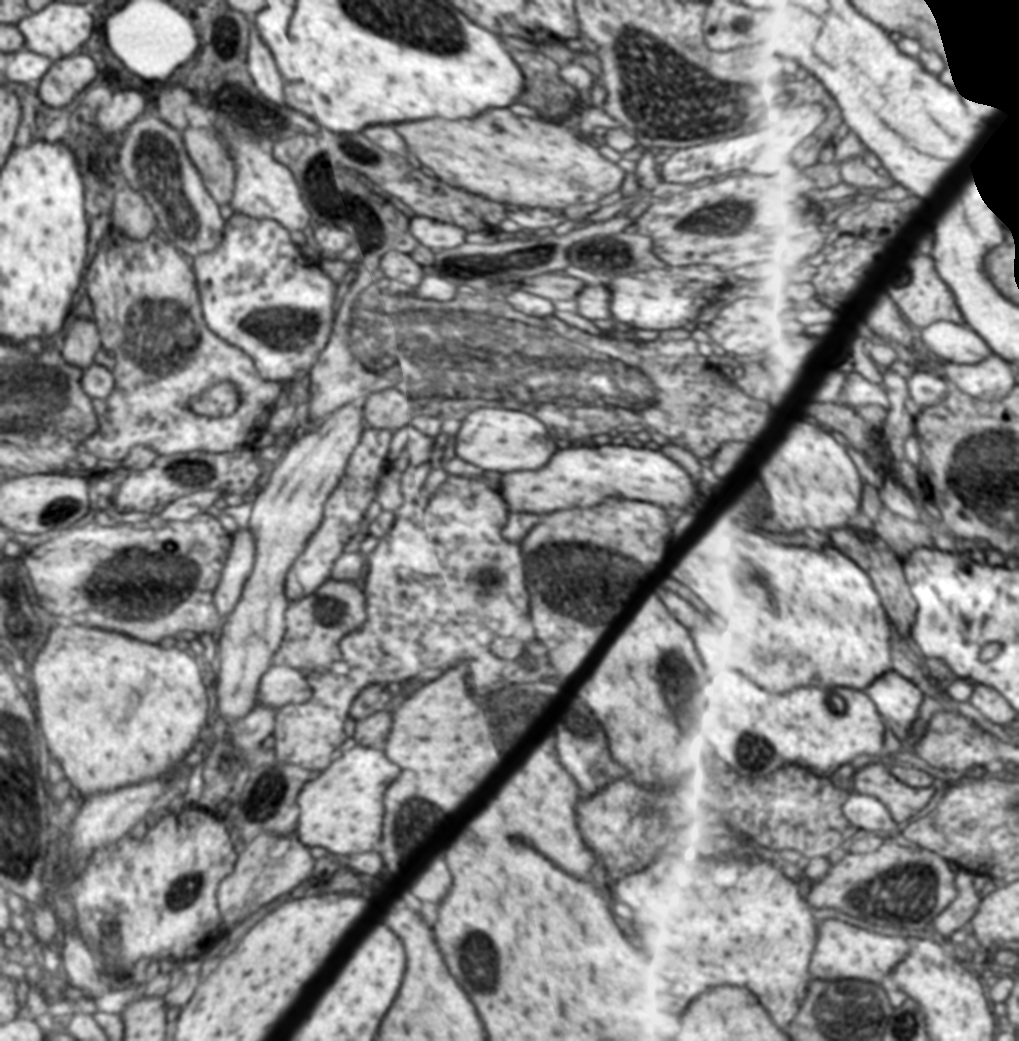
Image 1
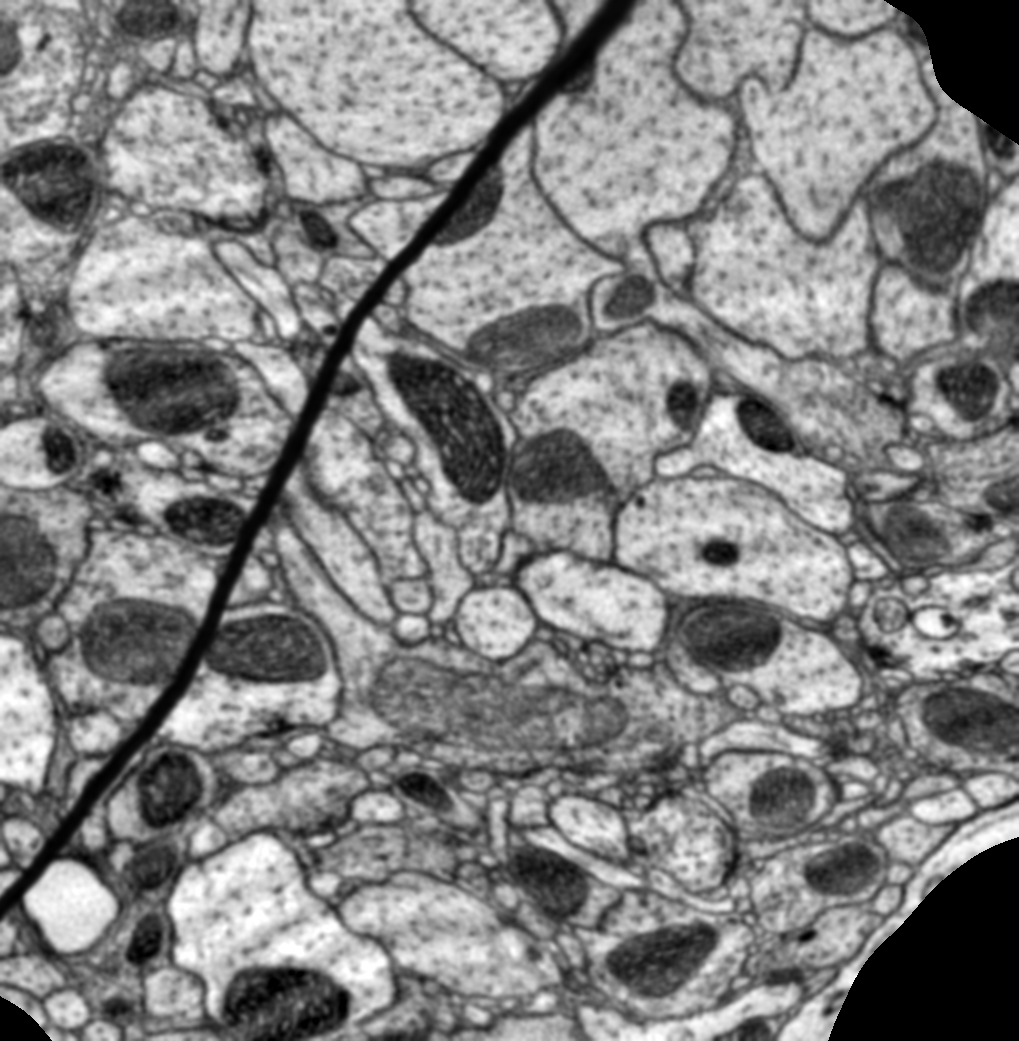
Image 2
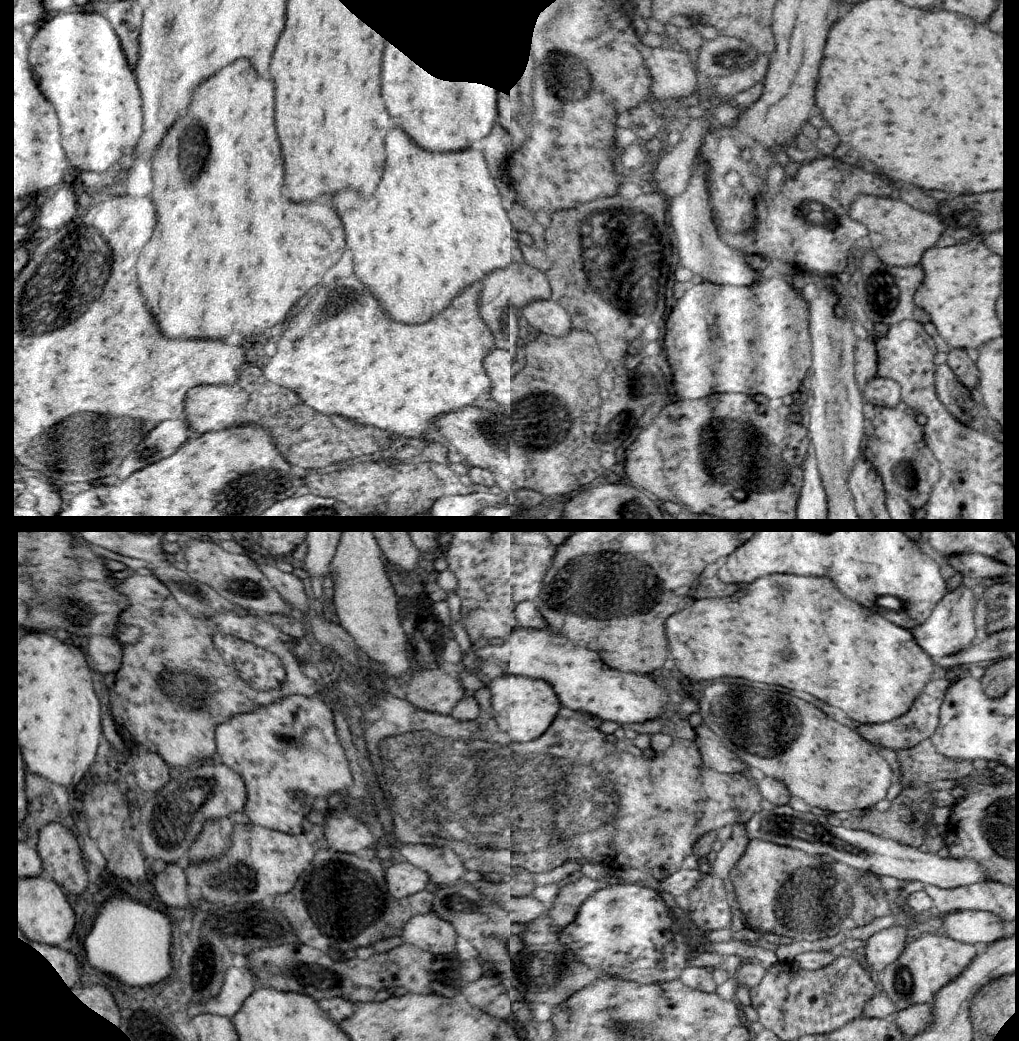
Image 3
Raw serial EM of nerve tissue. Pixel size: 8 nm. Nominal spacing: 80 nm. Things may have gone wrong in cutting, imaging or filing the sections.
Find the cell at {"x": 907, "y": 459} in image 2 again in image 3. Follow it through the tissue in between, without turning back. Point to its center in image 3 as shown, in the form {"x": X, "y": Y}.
{"x": 459, "y": 509}

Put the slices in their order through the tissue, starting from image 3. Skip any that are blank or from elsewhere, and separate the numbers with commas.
3, 1, 2

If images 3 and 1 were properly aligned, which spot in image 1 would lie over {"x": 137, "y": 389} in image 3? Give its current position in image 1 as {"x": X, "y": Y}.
{"x": 515, "y": 788}

